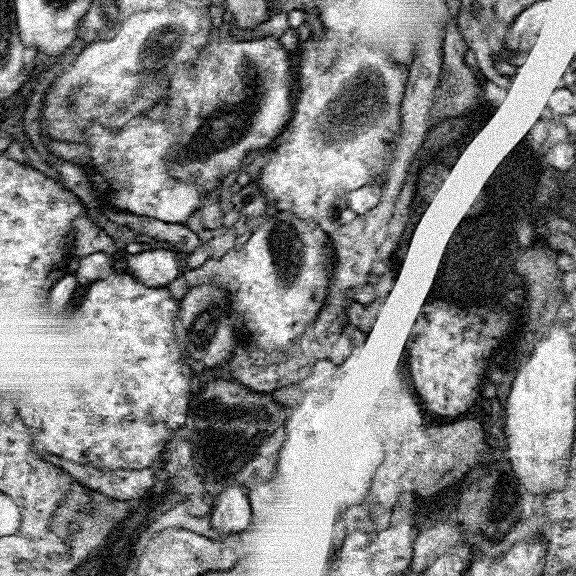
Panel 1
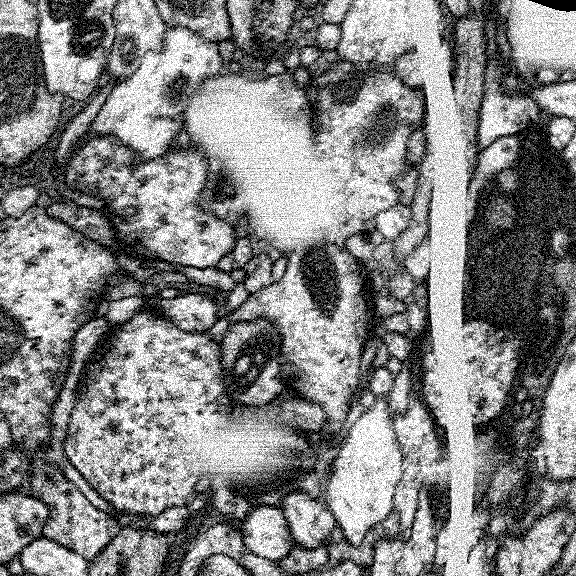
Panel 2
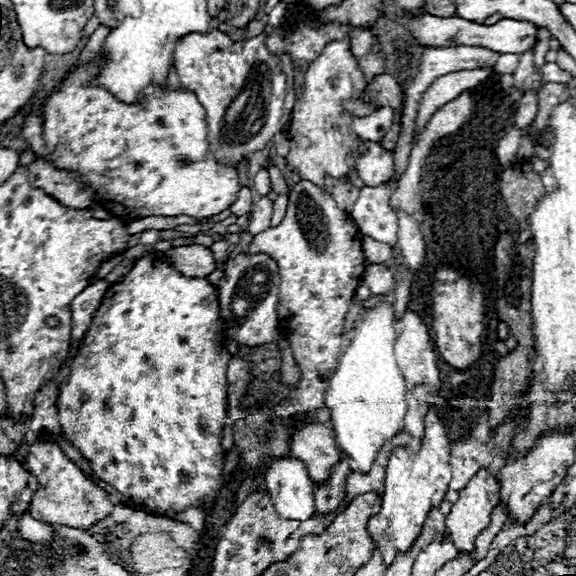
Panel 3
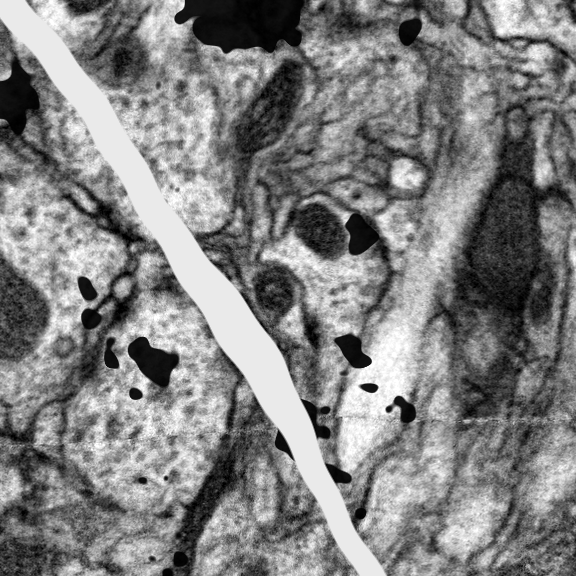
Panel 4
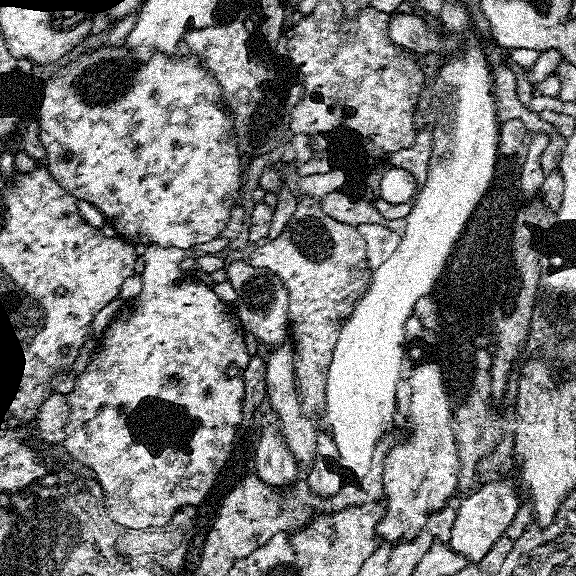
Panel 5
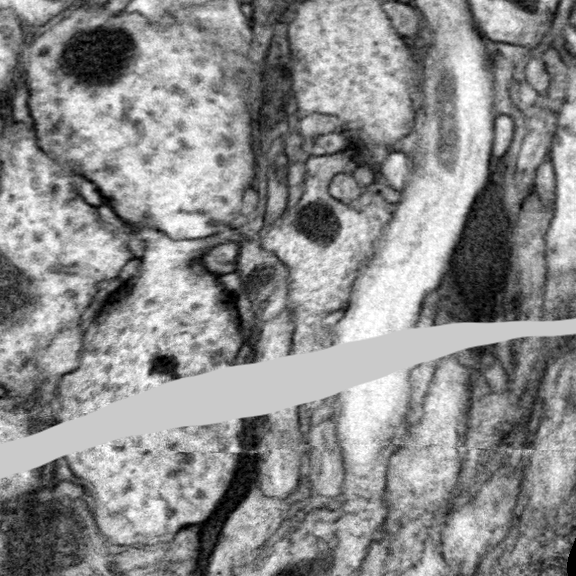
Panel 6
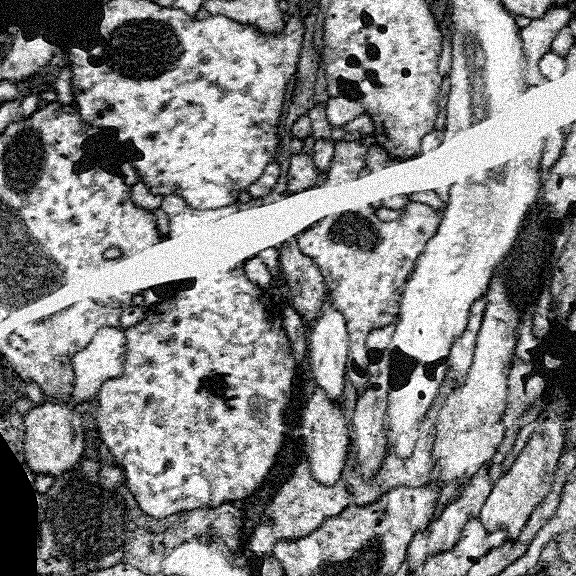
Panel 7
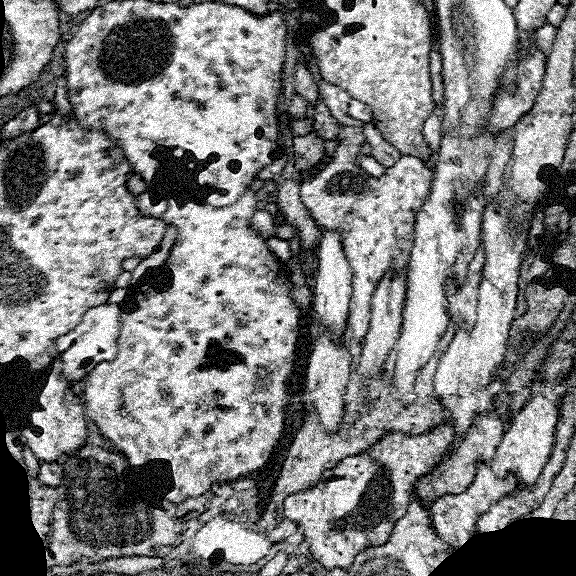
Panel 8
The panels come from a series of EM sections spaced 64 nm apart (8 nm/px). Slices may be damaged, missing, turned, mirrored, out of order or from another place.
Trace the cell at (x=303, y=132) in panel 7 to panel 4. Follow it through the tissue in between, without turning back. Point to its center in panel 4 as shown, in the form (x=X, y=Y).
(x=277, y=186)

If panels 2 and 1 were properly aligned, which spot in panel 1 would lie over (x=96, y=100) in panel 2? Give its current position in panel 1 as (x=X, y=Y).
(x=72, y=52)

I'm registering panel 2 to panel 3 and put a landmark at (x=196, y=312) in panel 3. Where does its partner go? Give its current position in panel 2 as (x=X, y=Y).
(x=202, y=365)

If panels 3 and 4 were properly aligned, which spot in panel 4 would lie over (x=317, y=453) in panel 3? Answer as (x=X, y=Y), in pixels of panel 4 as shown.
(x=293, y=474)

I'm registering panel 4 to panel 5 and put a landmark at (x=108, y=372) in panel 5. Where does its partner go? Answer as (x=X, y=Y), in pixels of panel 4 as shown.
(x=102, y=380)

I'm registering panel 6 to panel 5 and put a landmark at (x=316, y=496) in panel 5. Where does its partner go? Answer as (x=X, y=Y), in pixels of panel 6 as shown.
(x=318, y=505)

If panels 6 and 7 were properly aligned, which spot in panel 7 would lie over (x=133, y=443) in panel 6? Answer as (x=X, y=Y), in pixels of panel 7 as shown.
(x=172, y=421)

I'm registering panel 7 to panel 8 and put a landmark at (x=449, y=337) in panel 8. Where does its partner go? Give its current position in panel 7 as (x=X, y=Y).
(x=449, y=371)

